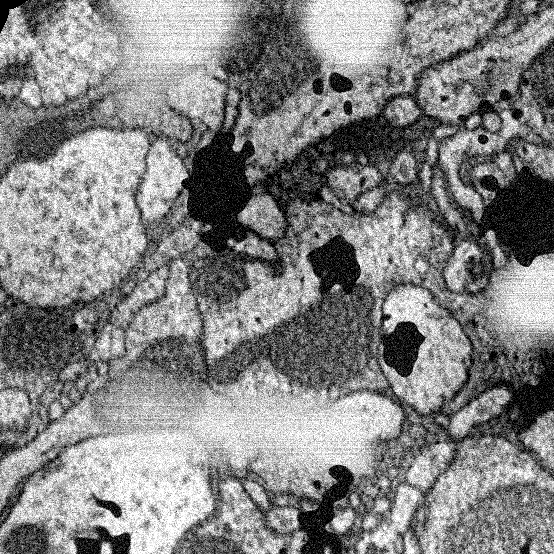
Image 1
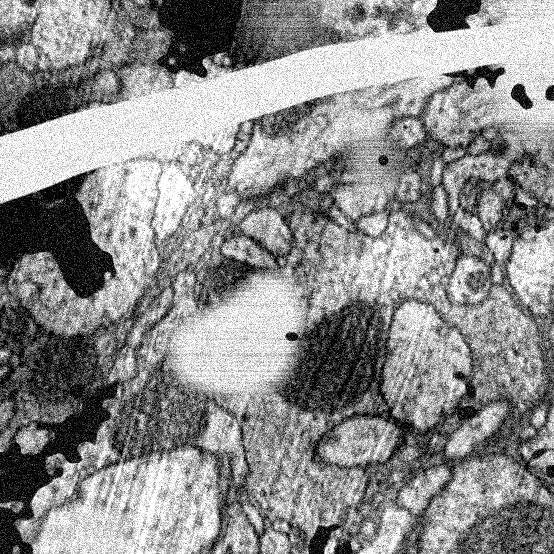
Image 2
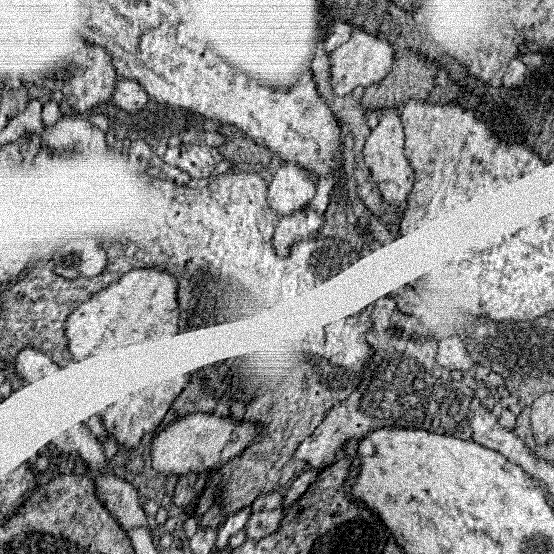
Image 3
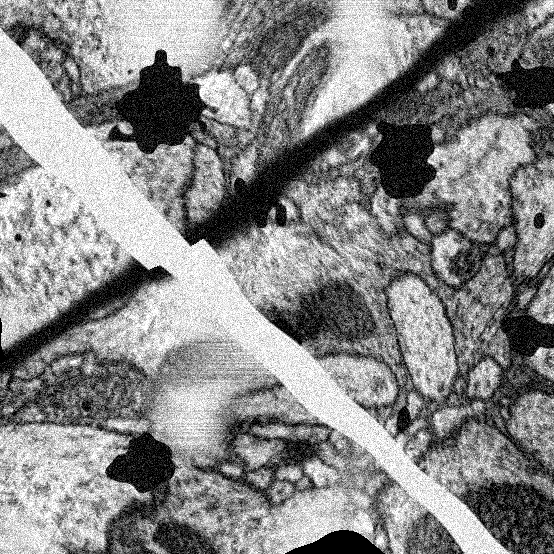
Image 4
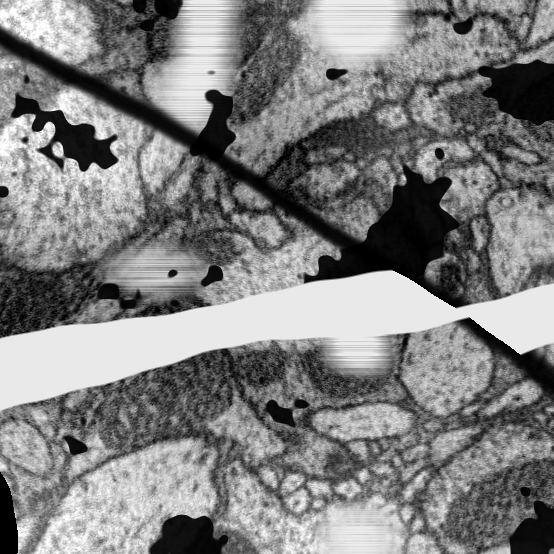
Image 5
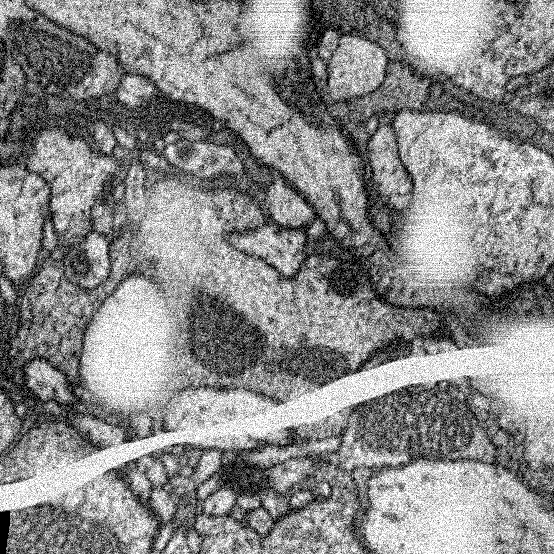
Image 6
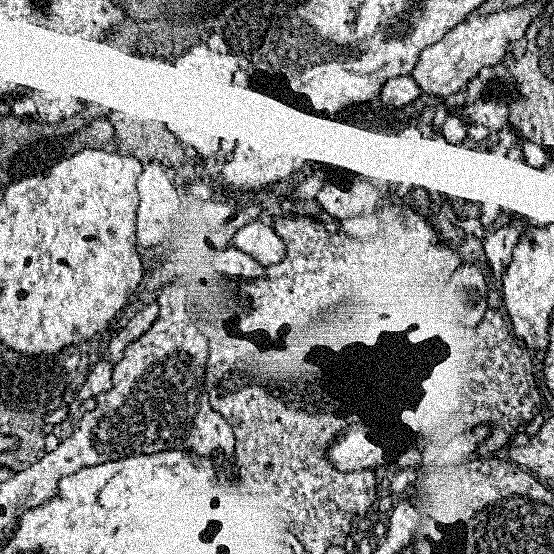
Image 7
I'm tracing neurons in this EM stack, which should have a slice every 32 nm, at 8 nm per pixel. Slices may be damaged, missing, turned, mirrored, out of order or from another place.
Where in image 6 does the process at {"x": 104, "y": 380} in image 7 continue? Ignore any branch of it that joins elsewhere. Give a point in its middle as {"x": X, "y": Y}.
{"x": 441, "y": 347}

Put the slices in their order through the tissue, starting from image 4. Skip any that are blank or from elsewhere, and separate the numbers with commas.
4, 6, 5, 3, 1, 2, 7

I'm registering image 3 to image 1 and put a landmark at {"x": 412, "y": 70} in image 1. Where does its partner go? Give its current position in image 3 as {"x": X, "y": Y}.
{"x": 119, "y": 52}

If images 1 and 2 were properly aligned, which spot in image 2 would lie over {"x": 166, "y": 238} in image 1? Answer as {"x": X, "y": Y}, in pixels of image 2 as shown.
{"x": 174, "y": 254}

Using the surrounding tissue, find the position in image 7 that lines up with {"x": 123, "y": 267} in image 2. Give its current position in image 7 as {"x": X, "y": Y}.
{"x": 98, "y": 273}

